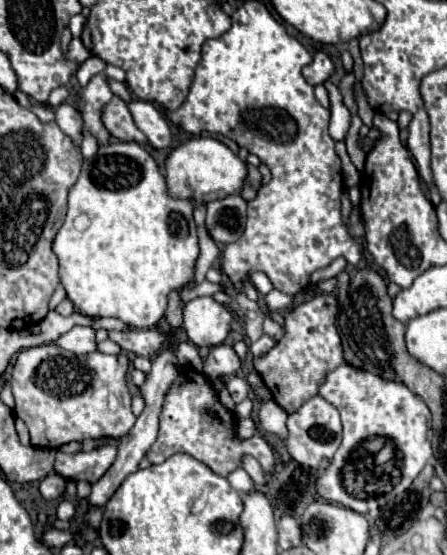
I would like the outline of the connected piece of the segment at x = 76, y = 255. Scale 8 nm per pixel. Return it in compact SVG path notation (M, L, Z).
M110 142L106 146L100 146L96 156L88 158L82 164L82 172L80 172L76 184L68 192L68 214L66 214L64 224L60 226L60 230L58 230L56 238L54 238L52 250L60 260L60 282L62 282L64 290L66 290L66 296L72 300L74 308L78 308L80 314L84 314L88 318L106 318L106 316L120 318L130 328L152 328L152 326L156 326L156 322L166 312L168 294L172 290L182 288L186 282L190 282L194 278L194 264L196 264L196 258L198 258L198 252L200 252L198 250L196 224L192 220L192 202L190 200L182 200L182 198L172 198L170 194L164 192L164 176L162 176L158 164L136 142Z

